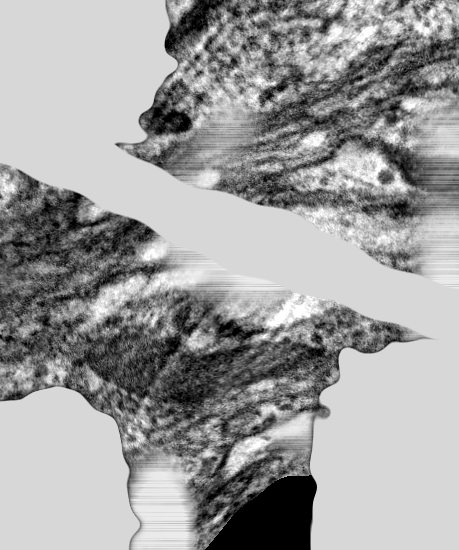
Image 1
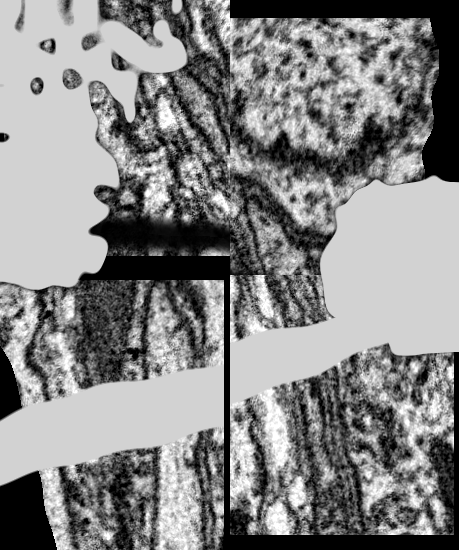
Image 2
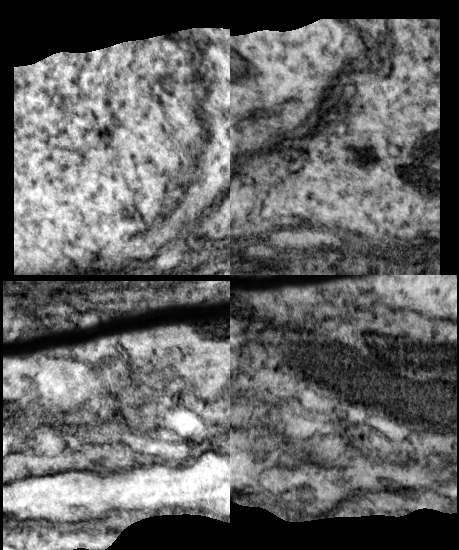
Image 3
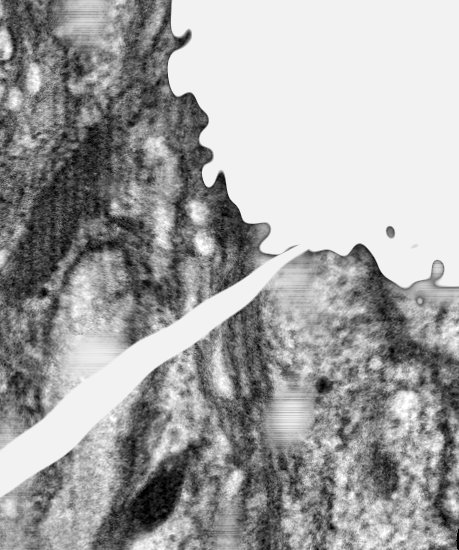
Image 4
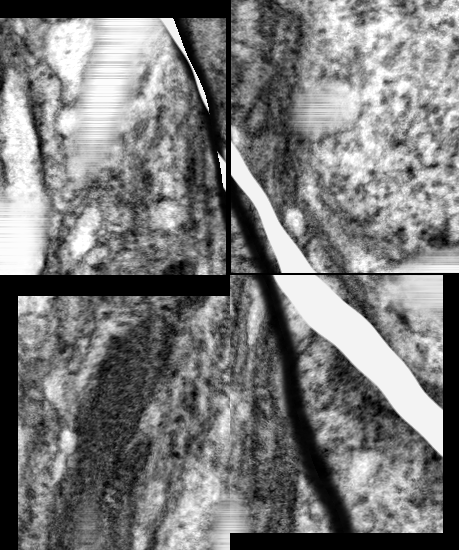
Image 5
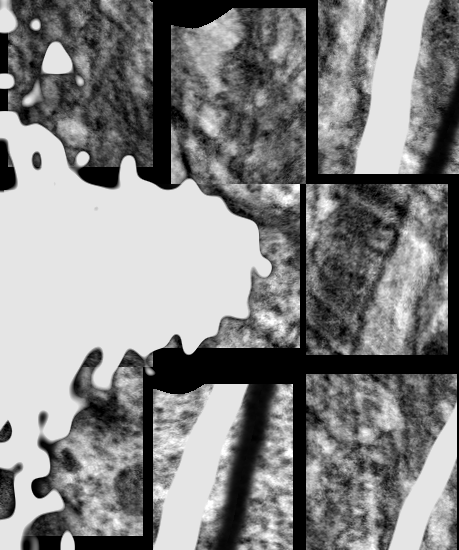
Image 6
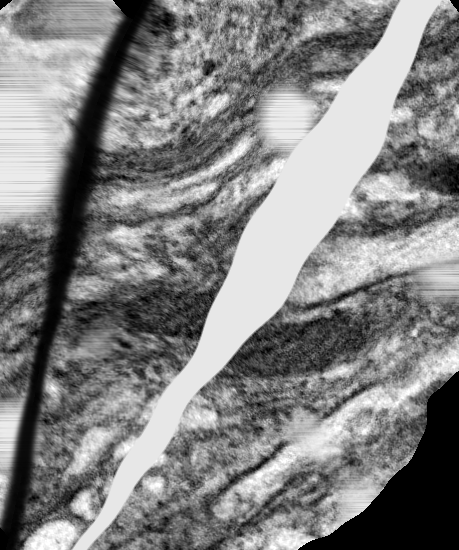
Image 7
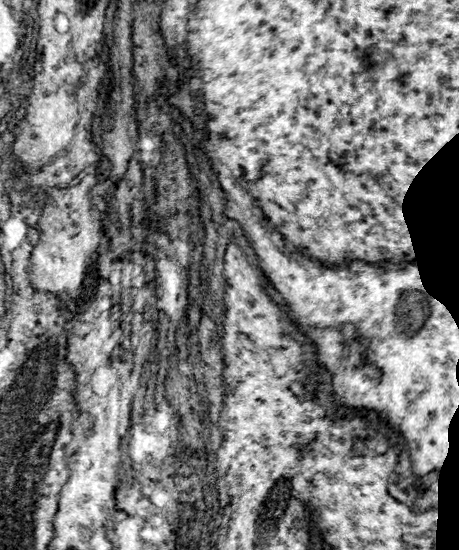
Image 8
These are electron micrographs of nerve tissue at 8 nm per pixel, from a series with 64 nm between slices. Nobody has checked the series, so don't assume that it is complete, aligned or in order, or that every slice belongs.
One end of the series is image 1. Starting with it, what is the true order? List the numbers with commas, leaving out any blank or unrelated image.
1, 4, 7, 2, 6, 5, 3, 8

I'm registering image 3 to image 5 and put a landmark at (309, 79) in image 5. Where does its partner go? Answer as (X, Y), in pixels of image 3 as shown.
(43, 259)

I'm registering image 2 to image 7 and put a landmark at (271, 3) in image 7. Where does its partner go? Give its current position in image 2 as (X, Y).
(411, 439)

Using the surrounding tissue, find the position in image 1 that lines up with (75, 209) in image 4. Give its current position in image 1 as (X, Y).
(186, 369)

